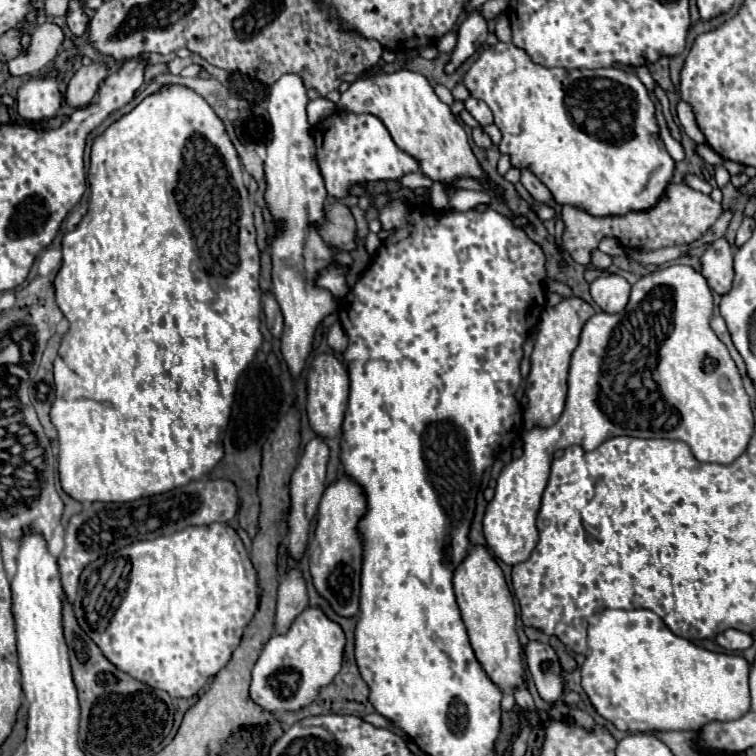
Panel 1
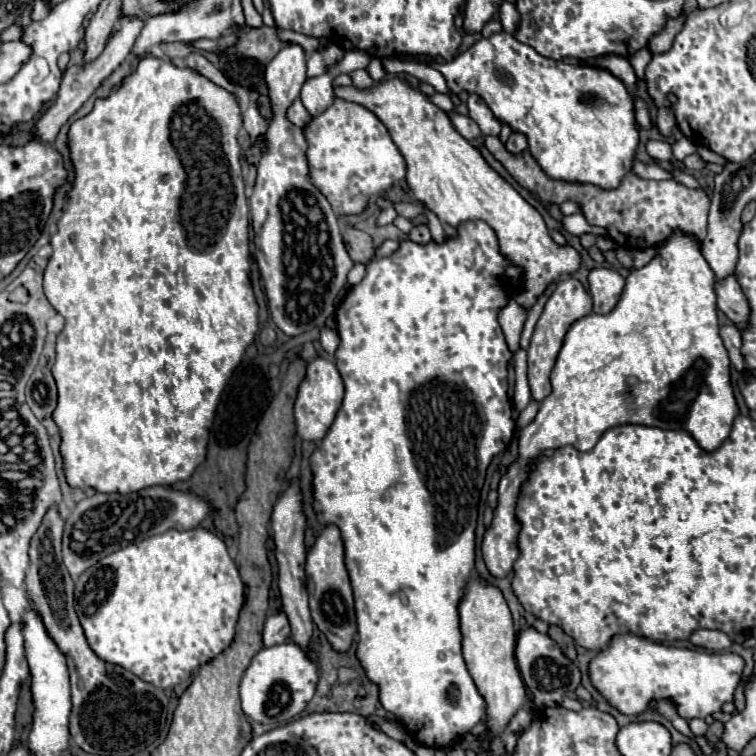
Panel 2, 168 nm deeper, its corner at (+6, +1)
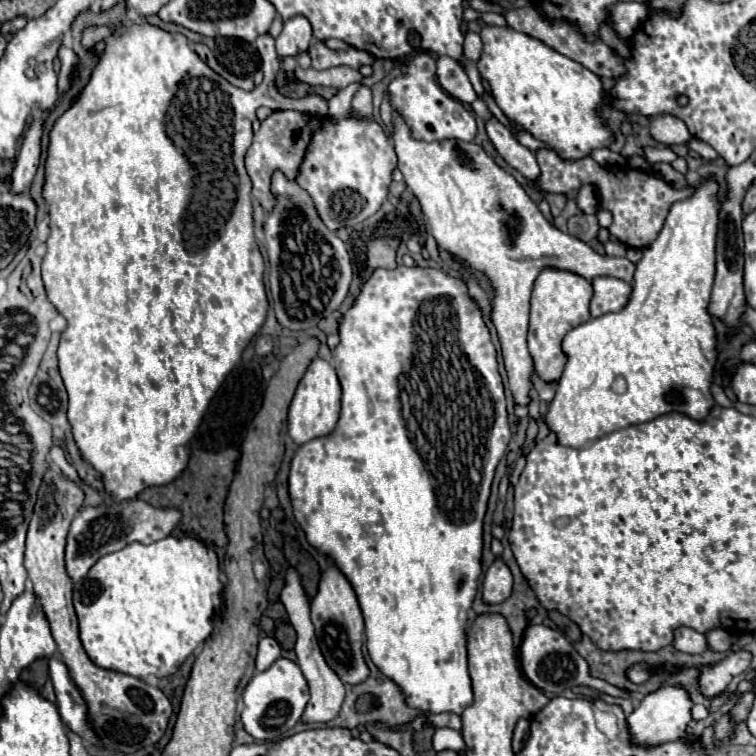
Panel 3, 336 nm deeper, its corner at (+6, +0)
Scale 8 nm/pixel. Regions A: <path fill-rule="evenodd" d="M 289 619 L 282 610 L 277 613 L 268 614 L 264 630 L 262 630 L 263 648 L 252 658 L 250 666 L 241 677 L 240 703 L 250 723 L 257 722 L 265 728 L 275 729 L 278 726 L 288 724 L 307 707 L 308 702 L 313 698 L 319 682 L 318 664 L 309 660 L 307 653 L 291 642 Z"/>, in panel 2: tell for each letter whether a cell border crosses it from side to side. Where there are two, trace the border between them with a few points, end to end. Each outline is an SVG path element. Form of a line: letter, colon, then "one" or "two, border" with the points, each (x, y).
A: two, border (290, 642), (276, 644), (263, 647)

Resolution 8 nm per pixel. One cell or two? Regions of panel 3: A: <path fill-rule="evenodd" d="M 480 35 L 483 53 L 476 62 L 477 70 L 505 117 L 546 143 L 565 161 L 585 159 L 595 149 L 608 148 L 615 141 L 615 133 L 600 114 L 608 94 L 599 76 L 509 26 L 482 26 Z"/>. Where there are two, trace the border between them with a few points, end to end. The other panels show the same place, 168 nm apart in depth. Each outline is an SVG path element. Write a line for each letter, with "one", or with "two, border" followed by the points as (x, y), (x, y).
A: one

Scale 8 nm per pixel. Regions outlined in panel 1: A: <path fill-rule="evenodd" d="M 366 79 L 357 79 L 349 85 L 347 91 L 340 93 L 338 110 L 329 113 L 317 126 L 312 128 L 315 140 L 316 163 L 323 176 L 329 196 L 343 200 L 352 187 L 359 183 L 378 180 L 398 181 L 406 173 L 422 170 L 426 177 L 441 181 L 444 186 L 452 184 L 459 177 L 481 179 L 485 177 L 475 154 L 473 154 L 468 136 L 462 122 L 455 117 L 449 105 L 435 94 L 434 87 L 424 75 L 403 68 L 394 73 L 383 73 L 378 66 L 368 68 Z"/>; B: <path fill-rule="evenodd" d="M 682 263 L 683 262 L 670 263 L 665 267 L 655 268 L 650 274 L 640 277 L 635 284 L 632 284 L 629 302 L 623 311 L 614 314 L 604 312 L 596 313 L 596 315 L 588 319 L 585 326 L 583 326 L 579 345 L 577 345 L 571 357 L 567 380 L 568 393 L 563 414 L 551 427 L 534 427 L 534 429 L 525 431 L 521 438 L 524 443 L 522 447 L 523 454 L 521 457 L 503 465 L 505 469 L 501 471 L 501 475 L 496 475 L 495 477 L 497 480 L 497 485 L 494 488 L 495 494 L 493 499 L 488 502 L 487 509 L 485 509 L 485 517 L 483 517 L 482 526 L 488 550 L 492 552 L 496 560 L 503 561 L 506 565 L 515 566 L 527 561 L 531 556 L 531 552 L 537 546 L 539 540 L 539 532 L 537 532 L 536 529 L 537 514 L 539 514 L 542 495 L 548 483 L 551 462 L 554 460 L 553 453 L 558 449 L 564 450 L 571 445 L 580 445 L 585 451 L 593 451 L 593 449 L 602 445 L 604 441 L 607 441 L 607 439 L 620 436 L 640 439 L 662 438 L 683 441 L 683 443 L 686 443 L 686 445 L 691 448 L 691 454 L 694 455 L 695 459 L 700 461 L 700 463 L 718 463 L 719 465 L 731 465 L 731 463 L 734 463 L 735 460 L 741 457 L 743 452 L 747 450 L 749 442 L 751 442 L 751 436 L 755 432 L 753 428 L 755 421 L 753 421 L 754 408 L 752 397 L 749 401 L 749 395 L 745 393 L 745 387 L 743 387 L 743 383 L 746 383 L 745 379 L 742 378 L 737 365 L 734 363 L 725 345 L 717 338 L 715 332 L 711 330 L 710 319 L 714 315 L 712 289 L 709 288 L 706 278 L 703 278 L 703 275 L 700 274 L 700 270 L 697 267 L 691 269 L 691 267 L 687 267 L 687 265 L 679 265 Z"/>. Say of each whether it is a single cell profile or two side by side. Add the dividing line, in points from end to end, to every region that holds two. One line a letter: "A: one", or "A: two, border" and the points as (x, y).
A: two, border (338, 110), (373, 114), (386, 128), (392, 140), (418, 162), (420, 169)
B: one

